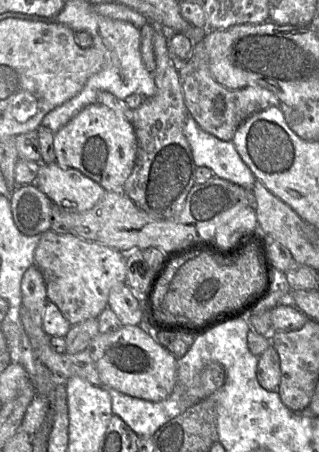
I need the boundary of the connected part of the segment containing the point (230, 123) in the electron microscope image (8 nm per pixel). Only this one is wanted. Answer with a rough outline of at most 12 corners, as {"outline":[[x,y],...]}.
{"outline":[[202,41],[178,71],[189,115],[232,141],[251,115],[282,106],[266,88],[231,90]]}

